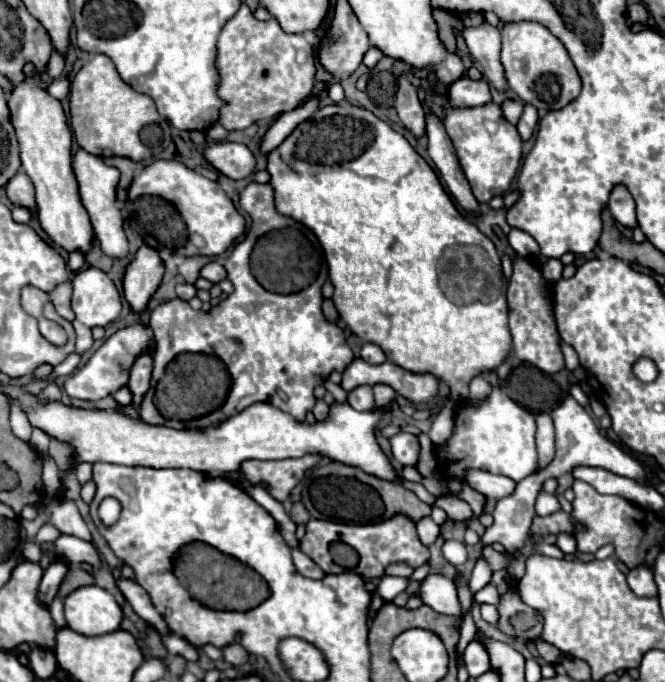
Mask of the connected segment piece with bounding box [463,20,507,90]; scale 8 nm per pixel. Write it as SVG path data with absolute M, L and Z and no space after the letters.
M483 20L479 26L463 28L463 38L467 42L471 56L477 60L479 68L483 70L485 78L489 80L489 84L497 90L505 90L507 82L505 82L503 64L499 60L499 52L501 52L499 30Z

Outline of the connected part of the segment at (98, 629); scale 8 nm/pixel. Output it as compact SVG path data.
M83 586L65 598L67 626L83 636L101 636L119 630L123 612L115 598L99 586Z

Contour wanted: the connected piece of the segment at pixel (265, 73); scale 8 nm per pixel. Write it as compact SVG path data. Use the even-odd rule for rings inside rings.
M241 4L239 12L219 34L217 66L221 72L219 96L225 100L219 124L227 130L243 130L257 120L275 118L301 106L313 92L317 72L313 46L301 34L283 32L275 18L267 22L257 20L247 4ZM303 52L309 62L299 62L299 54Z

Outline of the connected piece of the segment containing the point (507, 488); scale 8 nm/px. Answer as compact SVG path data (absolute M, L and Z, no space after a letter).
M467 470L463 474L463 480L467 486L475 488L483 496L491 496L495 500L501 500L509 496L515 490L515 482L507 476L497 476L485 470Z

